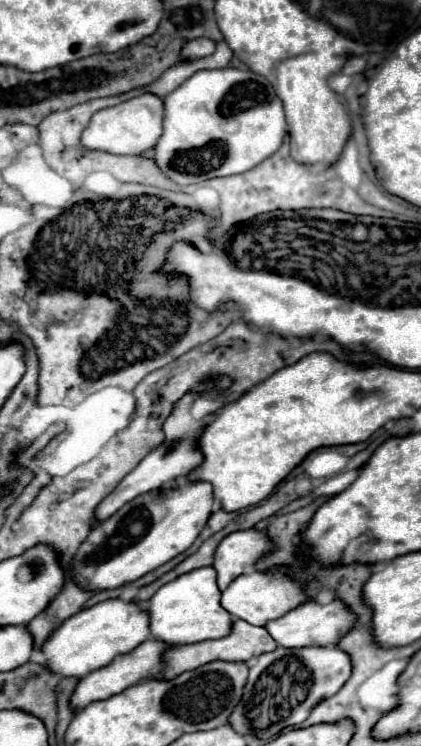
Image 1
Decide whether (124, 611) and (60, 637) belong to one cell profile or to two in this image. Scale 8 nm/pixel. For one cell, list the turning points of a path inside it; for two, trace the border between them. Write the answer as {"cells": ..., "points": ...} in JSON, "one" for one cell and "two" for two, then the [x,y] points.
{"cells":"one","points":[[92,626]]}

